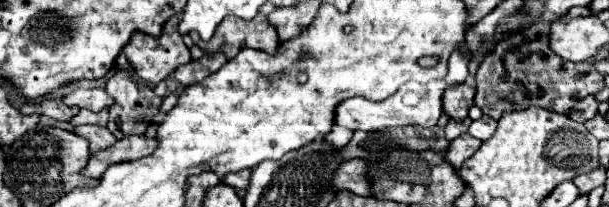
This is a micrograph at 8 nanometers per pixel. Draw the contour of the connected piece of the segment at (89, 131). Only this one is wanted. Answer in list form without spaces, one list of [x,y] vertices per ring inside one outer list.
[[[77,126],[73,132],[77,136],[83,136],[89,142],[89,150],[91,152],[105,150],[115,142],[115,136],[103,126]]]

